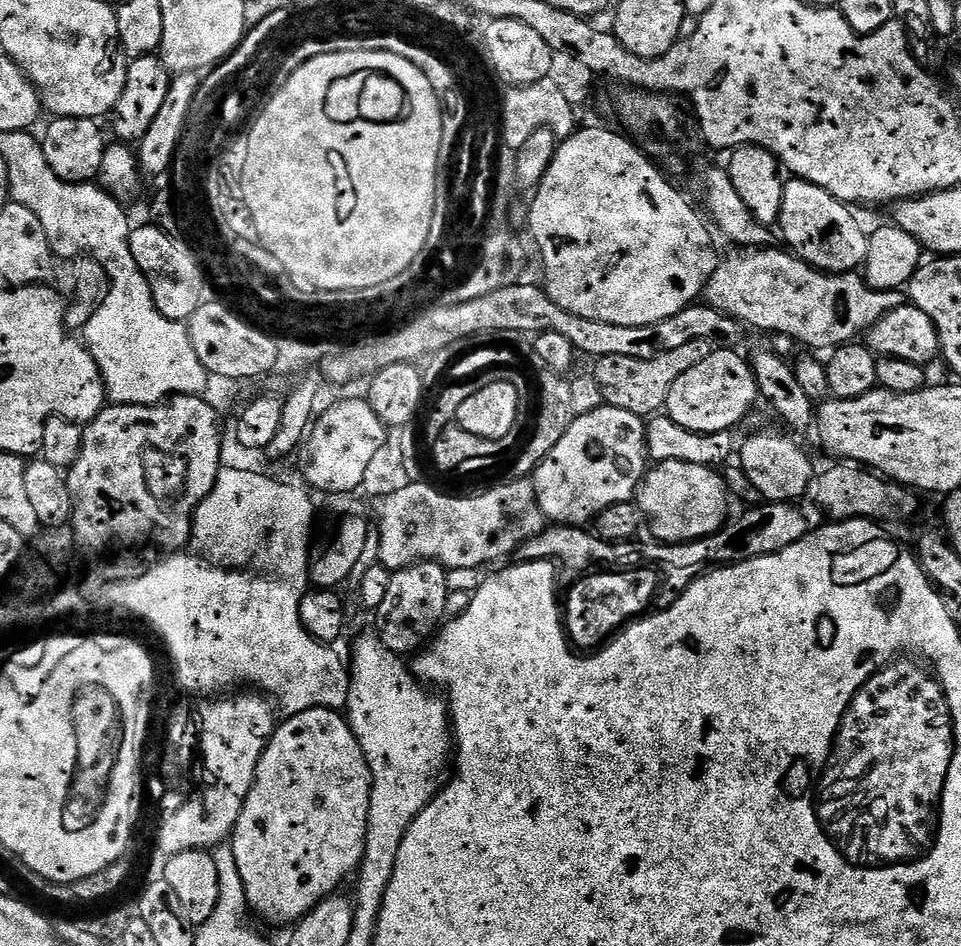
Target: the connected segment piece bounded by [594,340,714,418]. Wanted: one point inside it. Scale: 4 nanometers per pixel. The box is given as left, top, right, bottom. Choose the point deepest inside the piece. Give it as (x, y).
(641, 385)

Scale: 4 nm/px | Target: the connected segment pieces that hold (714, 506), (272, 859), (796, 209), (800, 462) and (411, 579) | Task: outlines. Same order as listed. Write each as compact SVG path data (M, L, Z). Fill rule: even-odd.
M659 462L649 467L644 473L638 493L638 503L644 514L647 531L652 531L653 541L662 544L683 544L685 540L701 540L704 536L714 534L730 519L728 500L730 501L728 485L724 483L721 473L694 466L690 462Z
M308 708L302 714L294 714L283 722L277 723L276 732L265 743L264 753L258 762L254 786L242 806L242 814L238 814L238 822L230 837L234 862L238 862L238 874L242 874L242 886L246 886L249 909L253 913L257 912L262 919L269 920L272 924L292 926L303 920L308 915L308 911L318 907L327 896L339 893L341 891L340 883L348 875L349 879L359 869L364 857L371 793L372 775L370 766L366 762L366 754L362 754L362 746L358 746L358 738L353 734L347 719L339 711L331 708Z
M792 178L784 185L778 232L780 228L784 235L783 243L811 268L833 274L855 272L864 267L869 233L864 232L859 218L852 212L855 211L849 205L834 198L834 194L822 190L822 186Z
M760 432L757 436L750 437L745 444L743 441L738 448L738 466L752 483L757 497L774 504L787 504L807 497L808 487L814 475L811 458L791 440L791 435L788 436L783 436L780 432Z
M418 560L389 575L386 595L374 609L374 632L395 655L407 657L408 652L419 653L436 635L448 610L448 576L449 569L435 560Z

